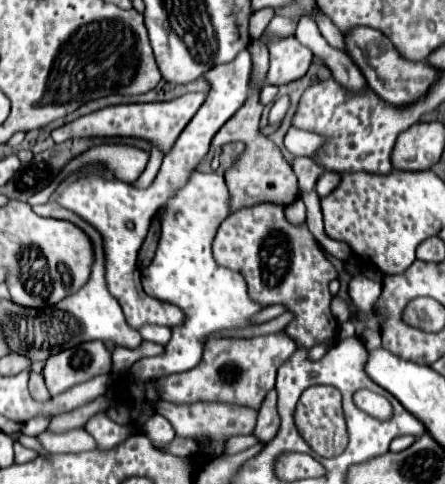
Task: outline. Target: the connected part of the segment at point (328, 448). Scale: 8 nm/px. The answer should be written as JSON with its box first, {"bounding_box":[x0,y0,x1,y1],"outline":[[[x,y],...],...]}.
{"bounding_box":[295,385,348,457],"outline":[[[314,385],[307,388],[297,403],[295,423],[297,423],[297,429],[303,435],[303,439],[311,445],[311,449],[317,455],[335,457],[345,449],[345,445],[348,443],[346,422],[343,409],[341,409],[341,393],[335,387]]]}

